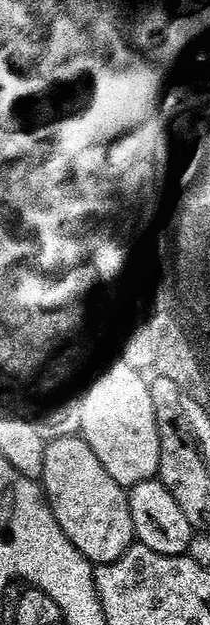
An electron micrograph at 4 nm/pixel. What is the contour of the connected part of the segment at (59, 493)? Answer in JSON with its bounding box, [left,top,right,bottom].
[39,436,134,565]

